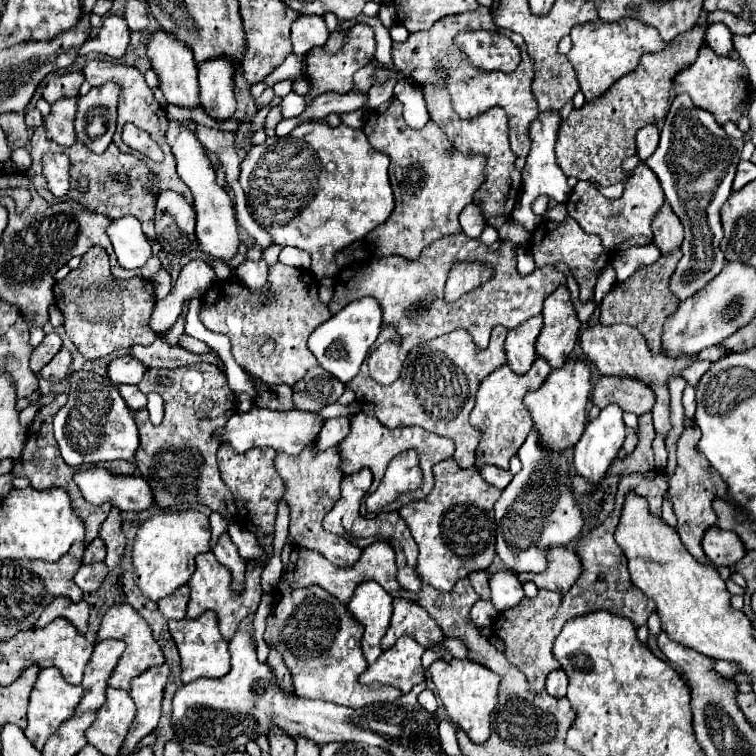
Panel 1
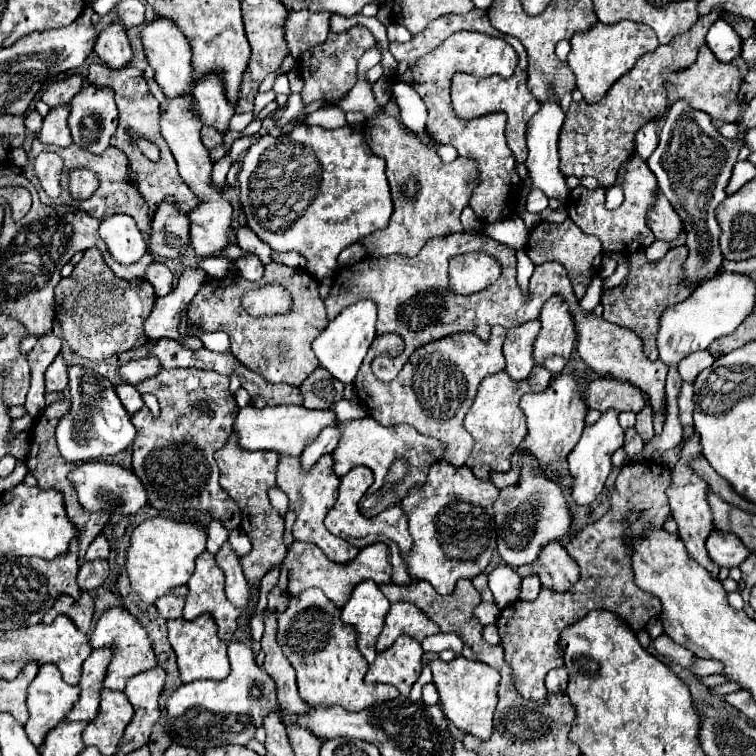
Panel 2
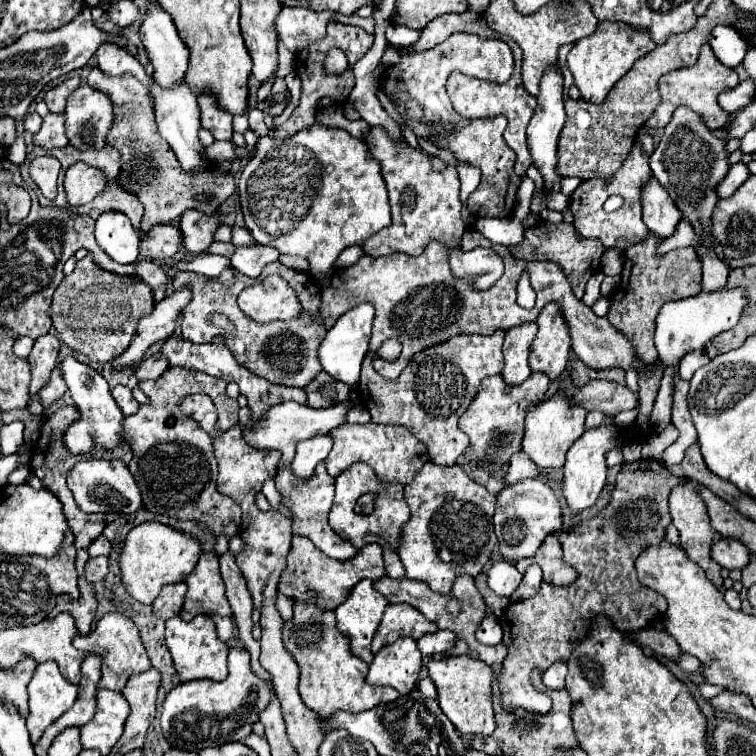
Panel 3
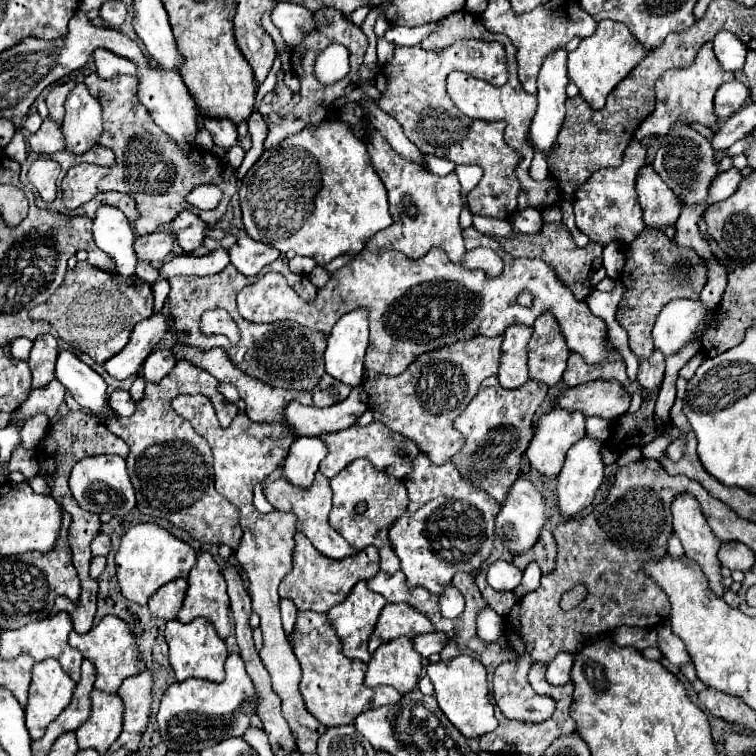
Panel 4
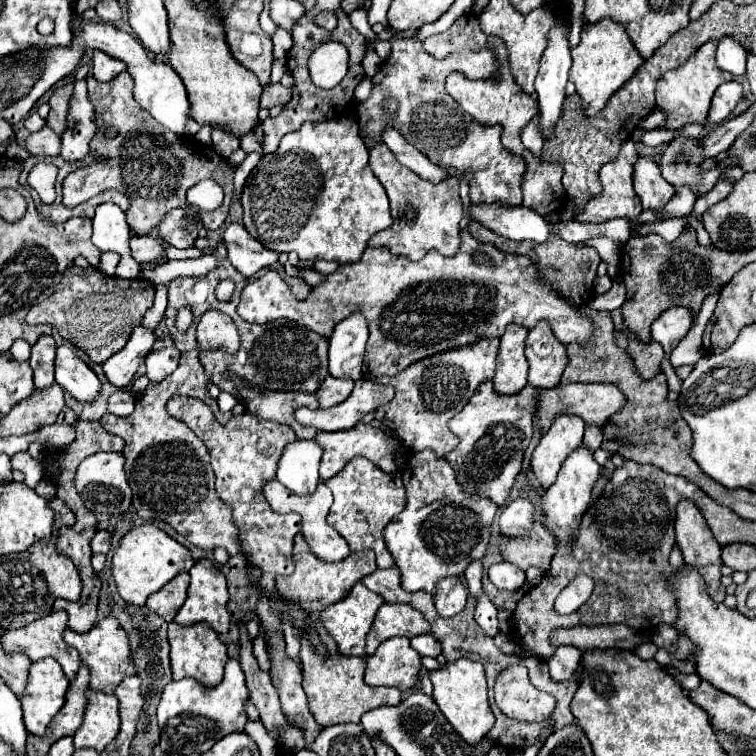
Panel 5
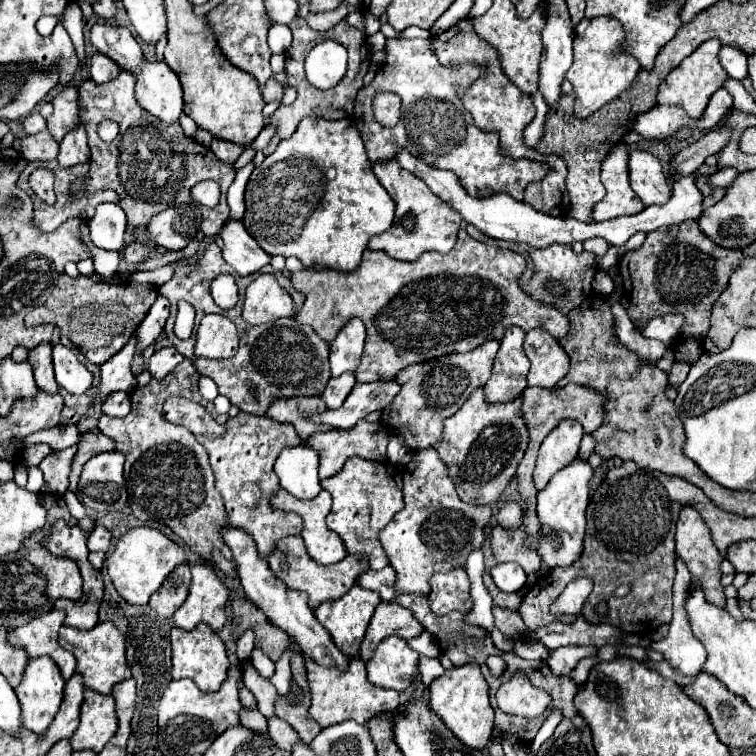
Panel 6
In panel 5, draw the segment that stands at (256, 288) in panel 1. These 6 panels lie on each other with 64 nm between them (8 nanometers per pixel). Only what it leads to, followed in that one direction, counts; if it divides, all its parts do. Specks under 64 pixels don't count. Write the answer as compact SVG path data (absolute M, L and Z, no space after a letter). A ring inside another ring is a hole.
M230 224L224 232L224 242L228 250L228 260L246 278L254 276L258 270L268 268L278 262L278 252L264 248L256 238L252 238L242 224Z

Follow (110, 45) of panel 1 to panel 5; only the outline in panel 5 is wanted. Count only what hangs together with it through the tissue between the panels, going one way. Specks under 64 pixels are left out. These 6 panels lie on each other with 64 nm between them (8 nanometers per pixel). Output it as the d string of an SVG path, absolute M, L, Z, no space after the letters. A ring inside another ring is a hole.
M94 50L94 78L100 80L100 82L108 82L112 78L116 78L120 72L126 72L126 64L108 56L106 52L100 52L100 50Z

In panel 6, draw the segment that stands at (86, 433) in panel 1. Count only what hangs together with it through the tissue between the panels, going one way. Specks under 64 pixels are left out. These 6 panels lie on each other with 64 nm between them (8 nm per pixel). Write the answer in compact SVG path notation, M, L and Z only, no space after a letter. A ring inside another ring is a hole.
M54 346L54 370L58 386L66 388L70 394L86 394L94 384L92 372L76 358L68 346Z

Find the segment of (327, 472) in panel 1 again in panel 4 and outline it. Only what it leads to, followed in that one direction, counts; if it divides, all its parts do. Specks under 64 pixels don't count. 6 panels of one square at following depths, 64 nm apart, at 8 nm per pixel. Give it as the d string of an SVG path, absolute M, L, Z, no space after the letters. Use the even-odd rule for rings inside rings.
M316 472L316 478L312 482L312 488L300 488L290 484L286 478L278 478L276 482L272 482L266 490L264 490L268 502L282 512L292 512L296 514L298 522L296 522L296 530L302 532L318 552L322 552L328 558L340 560L340 558L348 558L354 554L352 546L328 524L328 514L332 508L332 488L330 488L330 478L326 478L322 472Z

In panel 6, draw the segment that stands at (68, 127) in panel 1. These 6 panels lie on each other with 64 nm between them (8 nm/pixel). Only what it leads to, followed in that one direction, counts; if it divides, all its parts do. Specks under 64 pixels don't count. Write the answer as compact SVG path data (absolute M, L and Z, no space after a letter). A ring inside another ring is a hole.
M48 130L34 134L34 136L24 136L22 140L22 156L24 160L54 160L58 156L58 142L52 138Z

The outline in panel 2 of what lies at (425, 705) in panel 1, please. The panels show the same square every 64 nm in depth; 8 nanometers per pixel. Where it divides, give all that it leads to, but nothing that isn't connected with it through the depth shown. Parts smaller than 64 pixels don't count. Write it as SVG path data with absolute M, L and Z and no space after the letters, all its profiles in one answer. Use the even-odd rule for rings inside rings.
M430 682L423 687L422 700L428 706L438 704L439 696L433 682Z

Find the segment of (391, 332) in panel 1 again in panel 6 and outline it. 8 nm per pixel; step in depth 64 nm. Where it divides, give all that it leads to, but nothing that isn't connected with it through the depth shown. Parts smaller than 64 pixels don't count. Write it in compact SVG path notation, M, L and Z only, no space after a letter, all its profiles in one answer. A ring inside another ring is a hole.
M490 340L480 344L472 352L448 354L400 370L394 380L402 386L402 390L398 392L394 402L382 410L382 424L398 430L412 450L430 448L442 442L444 420L458 412L468 396L490 378L496 352L498 340Z

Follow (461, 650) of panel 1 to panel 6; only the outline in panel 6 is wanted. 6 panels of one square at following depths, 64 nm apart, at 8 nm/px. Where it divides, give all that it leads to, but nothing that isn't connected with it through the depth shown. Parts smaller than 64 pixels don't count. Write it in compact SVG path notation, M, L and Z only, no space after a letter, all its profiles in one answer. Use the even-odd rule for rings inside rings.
M422 632L420 636L408 640L408 646L416 652L420 652L422 656L428 656L428 658L436 658L440 654L440 648L438 648L438 642L434 640L432 634L428 632Z

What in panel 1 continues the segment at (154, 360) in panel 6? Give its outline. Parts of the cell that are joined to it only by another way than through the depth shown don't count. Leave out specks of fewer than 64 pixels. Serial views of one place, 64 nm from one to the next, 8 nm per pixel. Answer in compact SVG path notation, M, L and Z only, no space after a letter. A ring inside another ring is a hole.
M118 356L112 358L110 364L106 366L106 374L114 384L138 384L144 376L148 368L144 364L140 364L136 358L132 356Z

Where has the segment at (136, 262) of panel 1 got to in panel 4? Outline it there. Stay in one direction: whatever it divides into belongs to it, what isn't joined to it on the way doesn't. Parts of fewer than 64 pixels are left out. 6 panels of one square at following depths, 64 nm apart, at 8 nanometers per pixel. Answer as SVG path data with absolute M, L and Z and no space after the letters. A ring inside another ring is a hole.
M112 206L98 208L92 232L96 246L116 262L118 274L122 276L134 274L134 266L138 262L134 252L136 236L128 218L118 208Z

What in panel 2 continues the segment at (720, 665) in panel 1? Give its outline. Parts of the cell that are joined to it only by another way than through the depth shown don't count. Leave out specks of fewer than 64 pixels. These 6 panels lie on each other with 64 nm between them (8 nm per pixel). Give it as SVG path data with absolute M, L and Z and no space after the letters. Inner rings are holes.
M696 658L694 664L692 664L692 672L696 676L710 676L710 674L720 674L724 668L718 666L716 660L700 660Z

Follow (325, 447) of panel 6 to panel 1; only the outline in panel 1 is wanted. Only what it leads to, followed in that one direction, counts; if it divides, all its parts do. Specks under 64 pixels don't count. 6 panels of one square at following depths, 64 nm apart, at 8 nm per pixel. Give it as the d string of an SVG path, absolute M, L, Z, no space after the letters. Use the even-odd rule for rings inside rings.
M358 412L358 414L352 416L352 428L350 428L350 434L340 442L340 452L342 452L342 464L340 464L340 470L342 470L344 474L352 474L352 472L358 472L358 470L362 470L362 468L370 468L373 474L373 482L366 496L369 496L371 492L374 492L378 488L378 484L380 484L380 480L382 480L382 476L384 476L384 472L386 472L388 462L390 462L398 452L404 452L404 450L410 449L416 449L418 457L422 460L422 464L424 464L424 483L421 488L416 492L403 494L393 505L390 503L380 511L371 514L366 511L364 500L362 501L360 508L361 516L363 511L364 517L374 518L379 512L399 510L410 501L420 500L429 495L434 488L434 476L432 476L432 468L434 468L434 464L438 464L438 462L444 460L444 458L450 458L450 456L454 454L454 450L456 450L456 444L454 444L452 440L448 440L448 438L436 436L436 434L432 434L432 432L428 432L418 426L400 427L390 430L390 428L386 428L384 424L380 424L376 418L366 416L364 412Z

